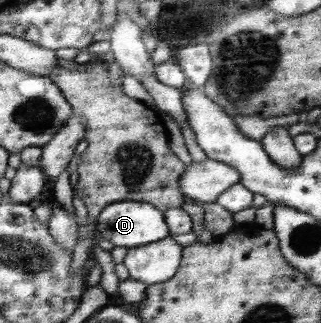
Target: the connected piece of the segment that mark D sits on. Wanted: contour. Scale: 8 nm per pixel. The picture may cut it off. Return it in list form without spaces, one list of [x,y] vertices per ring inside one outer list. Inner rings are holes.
[[[121,201],[109,203],[102,208],[95,220],[96,235],[107,239],[114,247],[138,247],[160,241],[169,235],[165,216],[153,204],[135,201]]]

